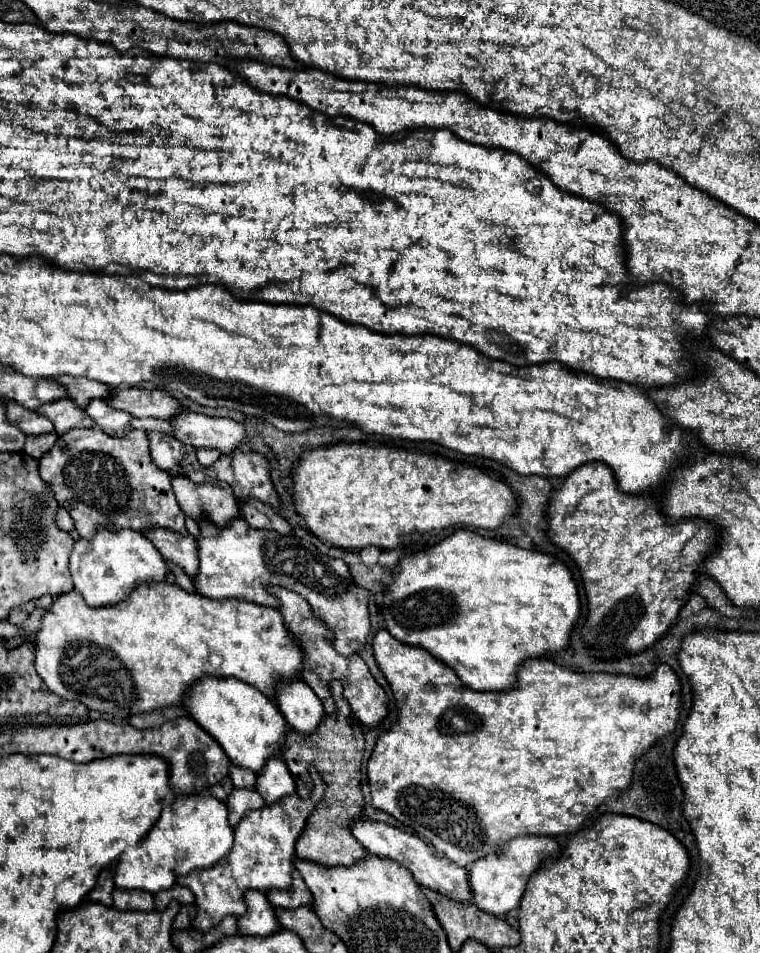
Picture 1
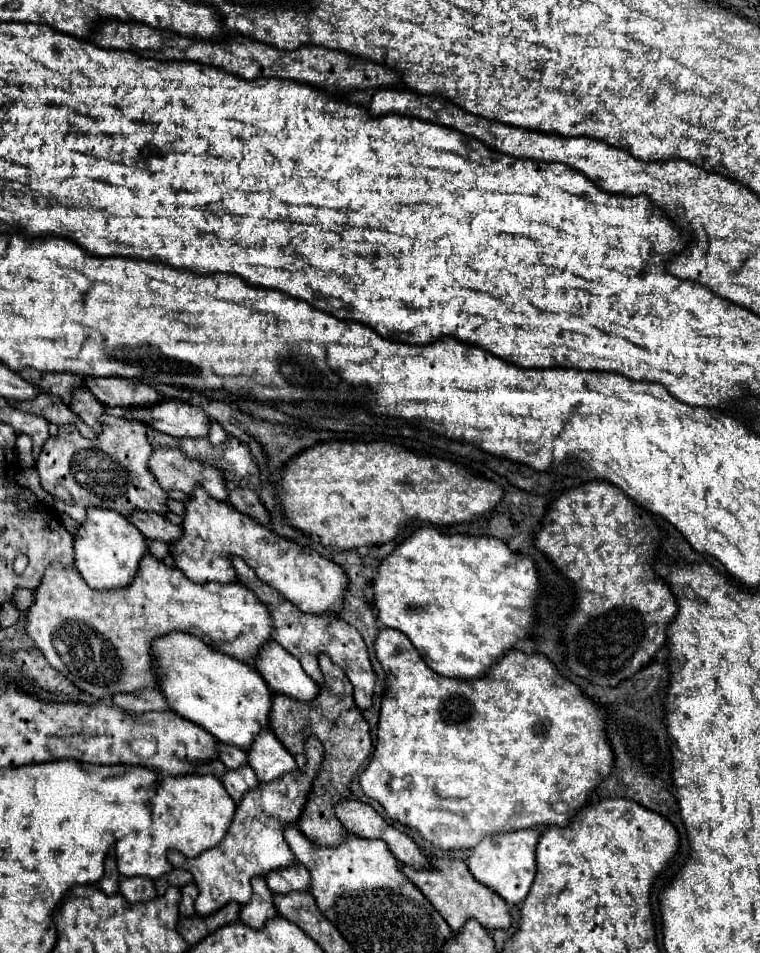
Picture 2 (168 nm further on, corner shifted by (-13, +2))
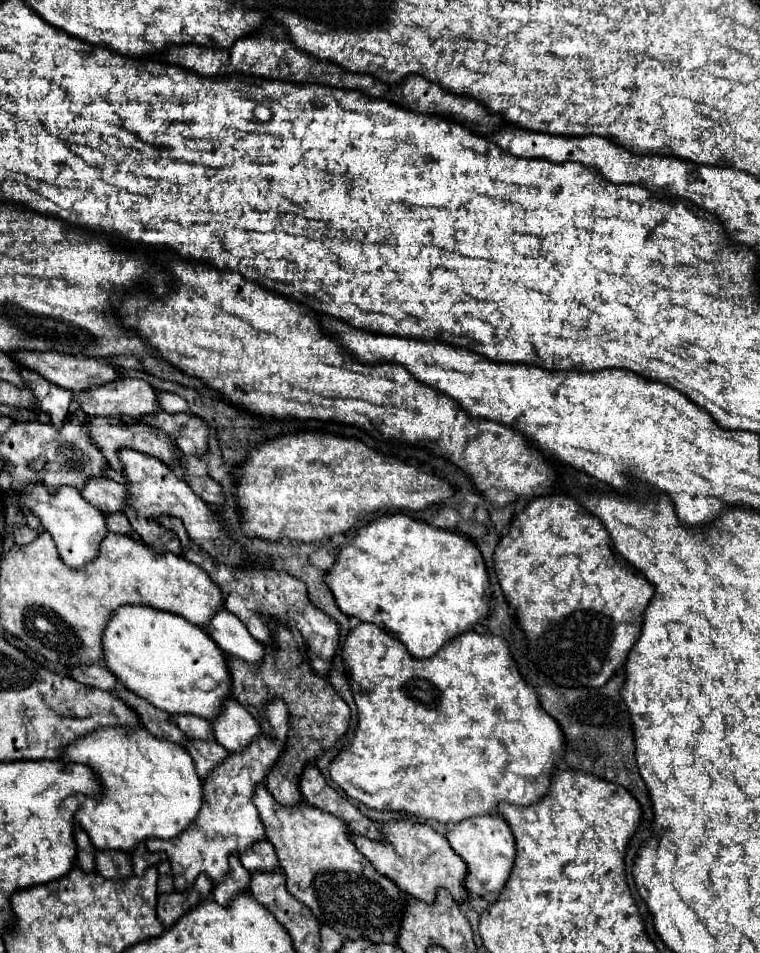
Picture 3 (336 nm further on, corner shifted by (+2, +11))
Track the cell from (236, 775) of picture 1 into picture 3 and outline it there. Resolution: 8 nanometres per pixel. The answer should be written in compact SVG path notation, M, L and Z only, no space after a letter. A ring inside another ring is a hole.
M171 715L171 721L191 739L213 739L209 723L201 721L201 717L189 717L189 715Z

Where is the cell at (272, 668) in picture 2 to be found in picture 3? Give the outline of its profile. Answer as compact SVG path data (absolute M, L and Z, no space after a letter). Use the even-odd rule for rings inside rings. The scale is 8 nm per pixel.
M219 609L213 619L205 625L205 633L229 655L239 657L247 663L263 661L265 647L249 635L245 625L227 609Z

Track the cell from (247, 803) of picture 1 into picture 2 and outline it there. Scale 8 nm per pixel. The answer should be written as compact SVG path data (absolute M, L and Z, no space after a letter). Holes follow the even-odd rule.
M242 766L238 770L228 770L222 778L222 784L228 790L228 794L232 796L232 800L236 804L240 804L248 790L254 790L256 786L260 786L260 780L256 778L256 774L250 766Z

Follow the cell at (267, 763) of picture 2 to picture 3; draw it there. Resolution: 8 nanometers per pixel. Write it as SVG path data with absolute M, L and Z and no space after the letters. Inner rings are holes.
M229 697L229 705L225 705L225 713L221 713L217 721L209 721L209 723L215 741L221 743L231 753L233 751L241 753L253 741L253 737L261 733L261 727L253 719L253 715L233 697Z

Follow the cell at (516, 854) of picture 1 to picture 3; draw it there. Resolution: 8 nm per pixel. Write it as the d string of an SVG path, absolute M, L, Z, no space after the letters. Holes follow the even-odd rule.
M487 813L481 817L469 817L465 821L459 821L445 833L445 837L451 843L453 851L467 863L467 875L463 885L469 895L483 897L487 893L499 893L505 887L515 859L515 841L507 821L499 813Z

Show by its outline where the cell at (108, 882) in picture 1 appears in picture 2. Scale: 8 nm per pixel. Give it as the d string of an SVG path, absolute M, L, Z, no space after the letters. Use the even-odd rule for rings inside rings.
M110 854L106 858L104 878L100 880L100 888L104 890L104 894L118 894L118 870L116 870L116 858L114 858L114 854Z

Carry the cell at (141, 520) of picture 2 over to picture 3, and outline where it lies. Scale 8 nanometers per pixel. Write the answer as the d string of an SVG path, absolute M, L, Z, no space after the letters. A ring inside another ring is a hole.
M93 477L93 481L89 481L85 489L81 489L81 495L103 513L123 511L125 505L125 485L105 477Z

